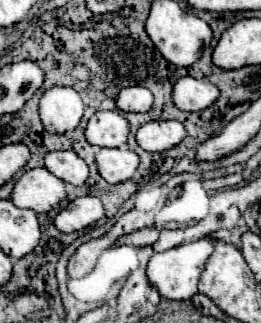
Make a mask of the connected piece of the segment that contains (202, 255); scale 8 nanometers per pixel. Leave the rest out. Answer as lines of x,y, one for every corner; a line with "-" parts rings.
205,237
193,243
185,243
179,247
173,247
165,253
157,253
151,257
149,265
147,265
147,277
153,283
153,287
161,293
161,297
165,299
191,299
193,295
197,295
197,283
201,279
201,271
205,269
205,263
209,259
209,255
213,253
217,245
217,239
213,237

